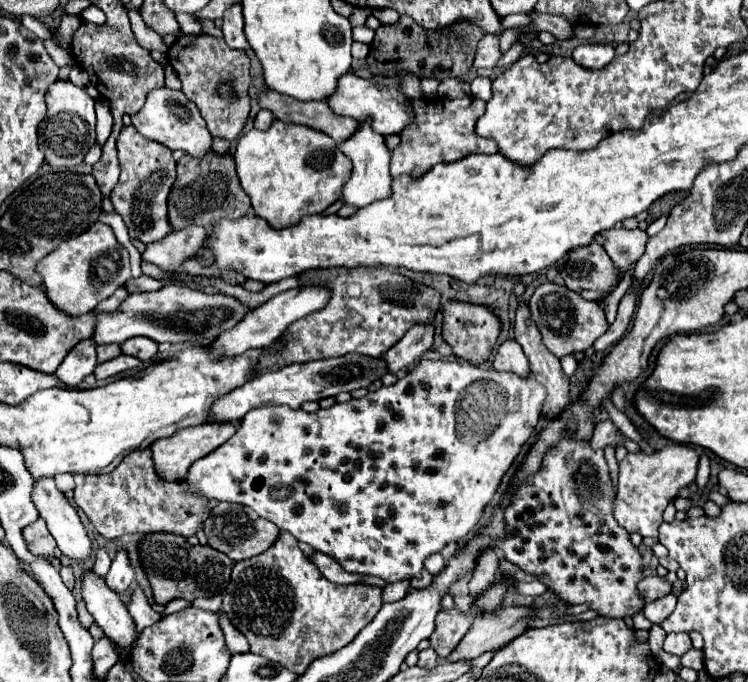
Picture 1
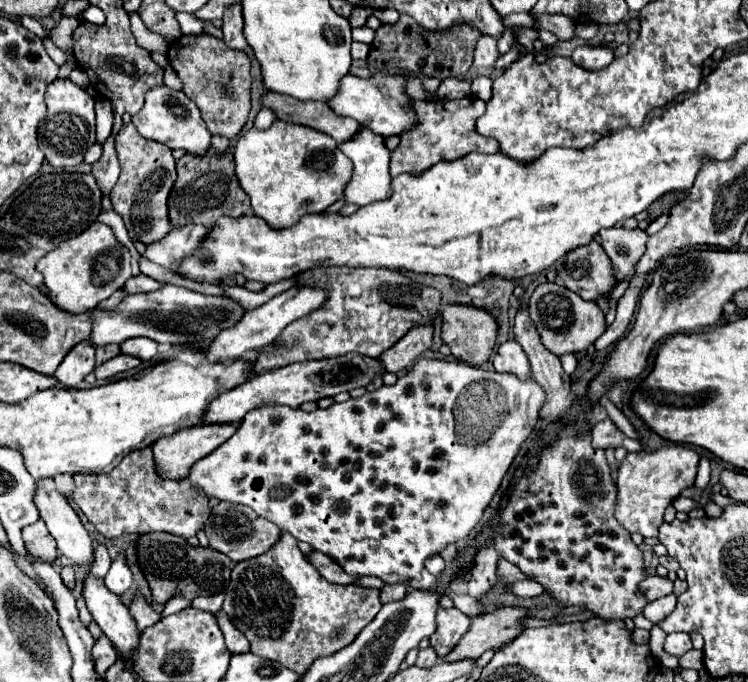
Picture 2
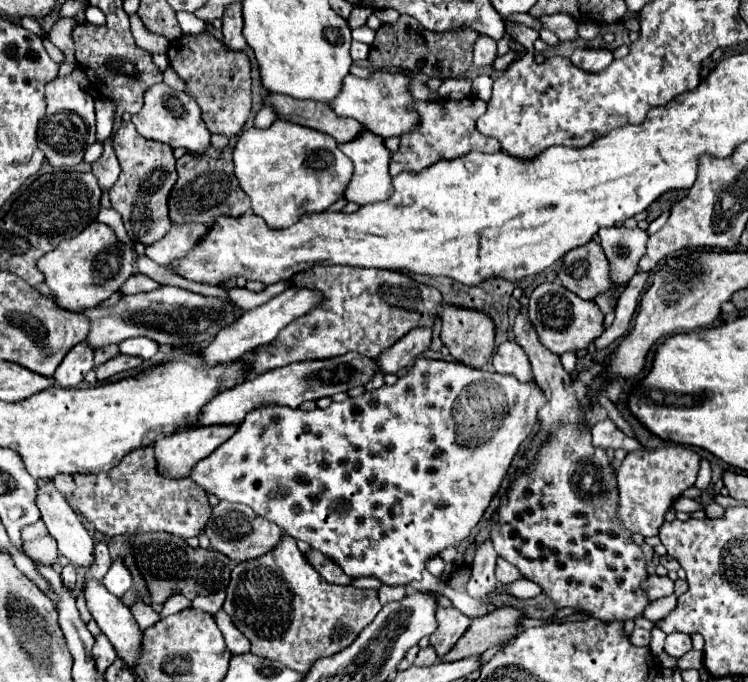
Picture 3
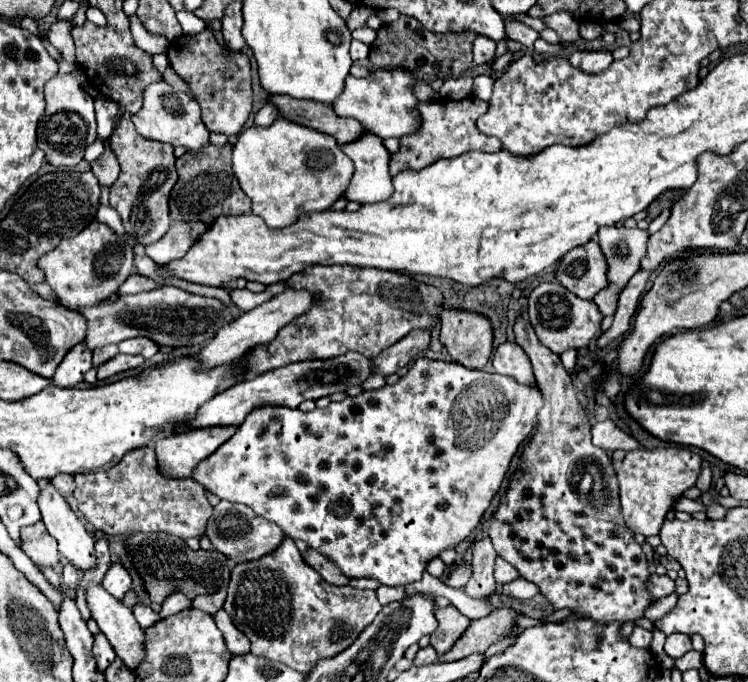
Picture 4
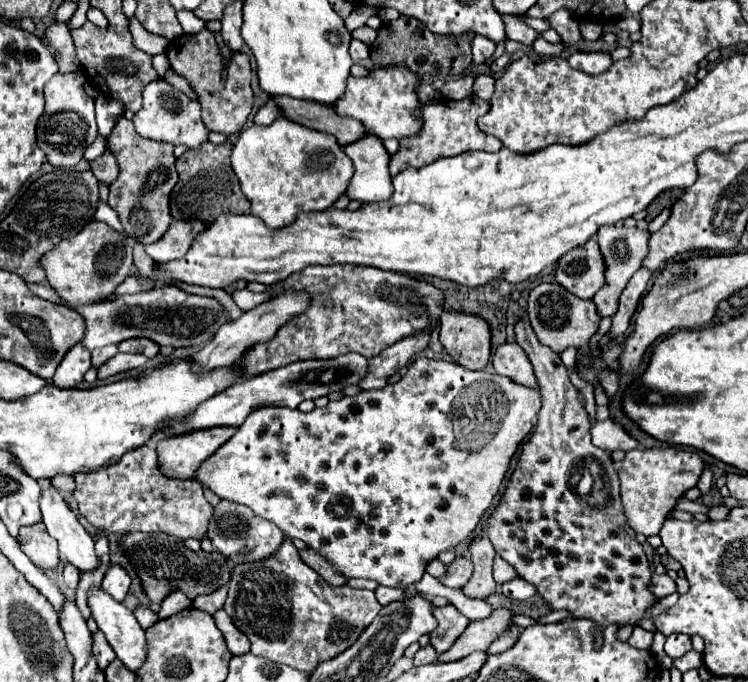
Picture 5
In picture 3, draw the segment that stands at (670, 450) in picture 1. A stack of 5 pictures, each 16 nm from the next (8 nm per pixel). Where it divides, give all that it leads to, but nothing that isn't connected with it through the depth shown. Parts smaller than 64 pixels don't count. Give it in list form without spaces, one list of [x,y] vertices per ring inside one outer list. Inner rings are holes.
[[[672,444],[672,446],[656,448],[652,452],[646,452],[646,450],[628,452],[626,458],[622,460],[622,464],[618,468],[618,476],[616,476],[618,478],[618,518],[622,520],[624,528],[630,532],[640,532],[642,536],[658,536],[658,528],[664,522],[664,512],[682,494],[682,490],[694,486],[698,466],[700,466],[700,456],[688,446]]]

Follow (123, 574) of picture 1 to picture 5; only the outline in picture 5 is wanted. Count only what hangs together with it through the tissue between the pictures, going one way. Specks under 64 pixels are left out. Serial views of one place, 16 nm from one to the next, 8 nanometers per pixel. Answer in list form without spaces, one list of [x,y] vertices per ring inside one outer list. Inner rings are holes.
[[[114,564],[108,568],[104,580],[102,580],[102,588],[114,596],[118,602],[124,600],[128,588],[130,588],[130,580],[128,580],[128,572],[120,566],[120,564]]]

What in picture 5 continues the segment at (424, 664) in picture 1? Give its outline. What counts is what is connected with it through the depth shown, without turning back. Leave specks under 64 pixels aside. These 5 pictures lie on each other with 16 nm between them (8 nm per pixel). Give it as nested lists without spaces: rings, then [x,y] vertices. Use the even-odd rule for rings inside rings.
[[[428,644],[426,648],[420,648],[414,656],[414,666],[424,666],[424,664],[434,664],[438,660],[438,654],[436,650]]]

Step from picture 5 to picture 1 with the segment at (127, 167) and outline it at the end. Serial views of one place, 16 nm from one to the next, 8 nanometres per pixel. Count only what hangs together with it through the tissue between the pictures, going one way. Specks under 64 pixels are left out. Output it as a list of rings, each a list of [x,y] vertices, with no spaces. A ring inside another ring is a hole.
[[[132,124],[122,128],[116,140],[116,148],[120,160],[120,180],[114,186],[110,200],[114,204],[114,210],[124,218],[130,238],[150,244],[168,236],[172,228],[166,216],[166,198],[170,186],[176,180],[176,162],[172,158],[172,150],[166,148],[164,144],[140,136]]]

